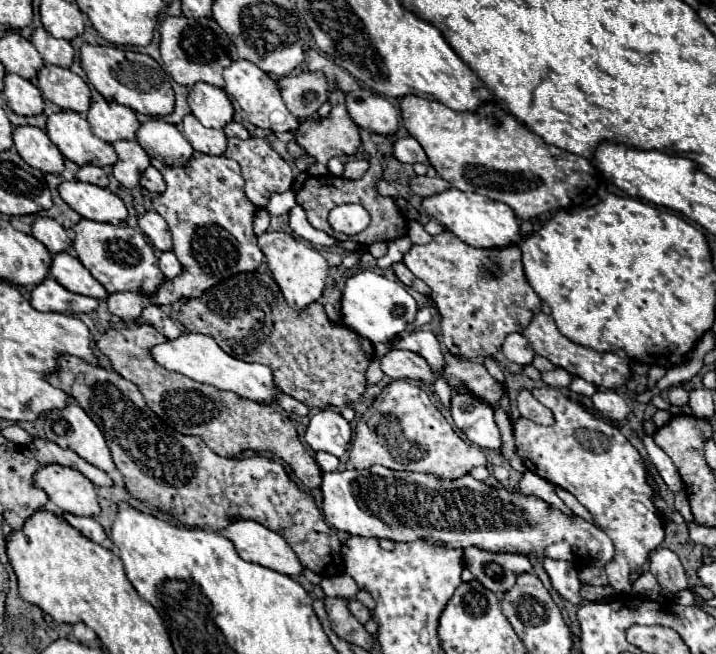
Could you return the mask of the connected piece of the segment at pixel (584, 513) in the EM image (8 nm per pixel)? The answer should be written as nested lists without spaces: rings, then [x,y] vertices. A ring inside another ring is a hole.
[[[557,487],[557,495],[565,501],[565,505],[577,515],[577,517],[581,517],[581,519],[585,519],[585,521],[589,521],[589,523],[595,523],[595,519],[593,519],[593,515],[575,499],[575,495],[573,493],[569,493],[569,491],[565,491],[565,489],[561,489],[561,487]]]

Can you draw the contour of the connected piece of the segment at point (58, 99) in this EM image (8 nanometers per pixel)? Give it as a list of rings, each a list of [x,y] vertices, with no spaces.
[[[49,63],[43,65],[37,73],[37,87],[47,101],[59,105],[61,109],[87,113],[91,105],[91,91],[87,83],[65,67]]]

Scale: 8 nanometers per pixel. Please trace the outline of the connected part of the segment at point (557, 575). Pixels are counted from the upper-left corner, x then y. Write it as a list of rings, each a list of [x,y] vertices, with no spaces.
[[[541,557],[543,569],[547,571],[553,589],[569,603],[579,605],[583,599],[579,595],[581,591],[581,579],[579,579],[579,571],[583,569],[581,563],[573,563],[573,561],[557,561],[551,557]]]

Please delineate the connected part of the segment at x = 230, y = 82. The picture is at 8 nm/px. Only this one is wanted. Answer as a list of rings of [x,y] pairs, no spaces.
[[[235,59],[223,71],[223,77],[225,77],[225,87],[223,89],[225,89],[225,93],[233,104],[235,121],[253,123],[257,127],[263,127],[263,129],[275,131],[275,133],[297,129],[299,119],[293,117],[289,113],[289,109],[285,107],[277,83],[263,69],[259,69],[255,63],[247,61],[247,59]]]

